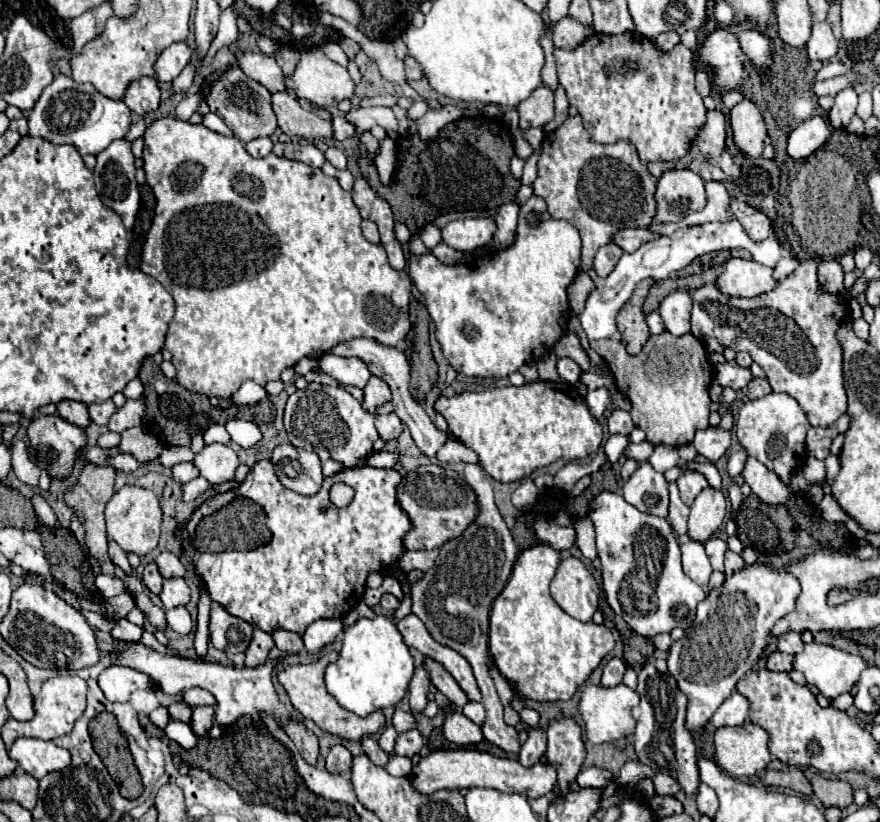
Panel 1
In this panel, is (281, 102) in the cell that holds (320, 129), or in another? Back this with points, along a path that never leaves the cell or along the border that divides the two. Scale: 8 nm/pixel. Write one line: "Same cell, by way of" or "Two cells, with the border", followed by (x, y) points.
Same cell, by way of (299, 119)

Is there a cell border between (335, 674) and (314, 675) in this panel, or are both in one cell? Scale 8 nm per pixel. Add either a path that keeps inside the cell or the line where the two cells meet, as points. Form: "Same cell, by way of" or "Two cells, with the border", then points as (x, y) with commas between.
Two cells, with the border (339, 653), (337, 660), (326, 667), (324, 681), (328, 693), (335, 697), (336, 701), (344, 709), (348, 709), (349, 712)

